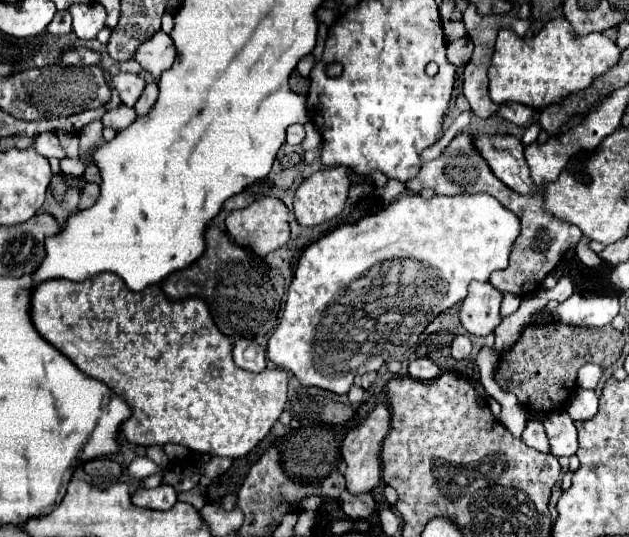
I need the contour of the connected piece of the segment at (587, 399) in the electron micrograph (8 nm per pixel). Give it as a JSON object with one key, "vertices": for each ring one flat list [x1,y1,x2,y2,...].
{"vertices":[[576,389,566,411,570,413,570,417,574,421,592,419,598,413,598,395,594,391,580,391,580,389]]}

